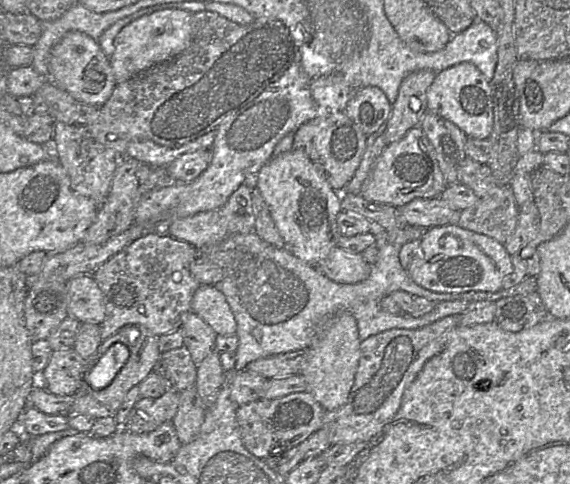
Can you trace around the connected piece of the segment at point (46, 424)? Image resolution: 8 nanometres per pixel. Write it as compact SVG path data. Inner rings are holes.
M30 406L22 412L18 420L23 436L30 438L66 430L69 428L68 419L67 415L49 415Z

